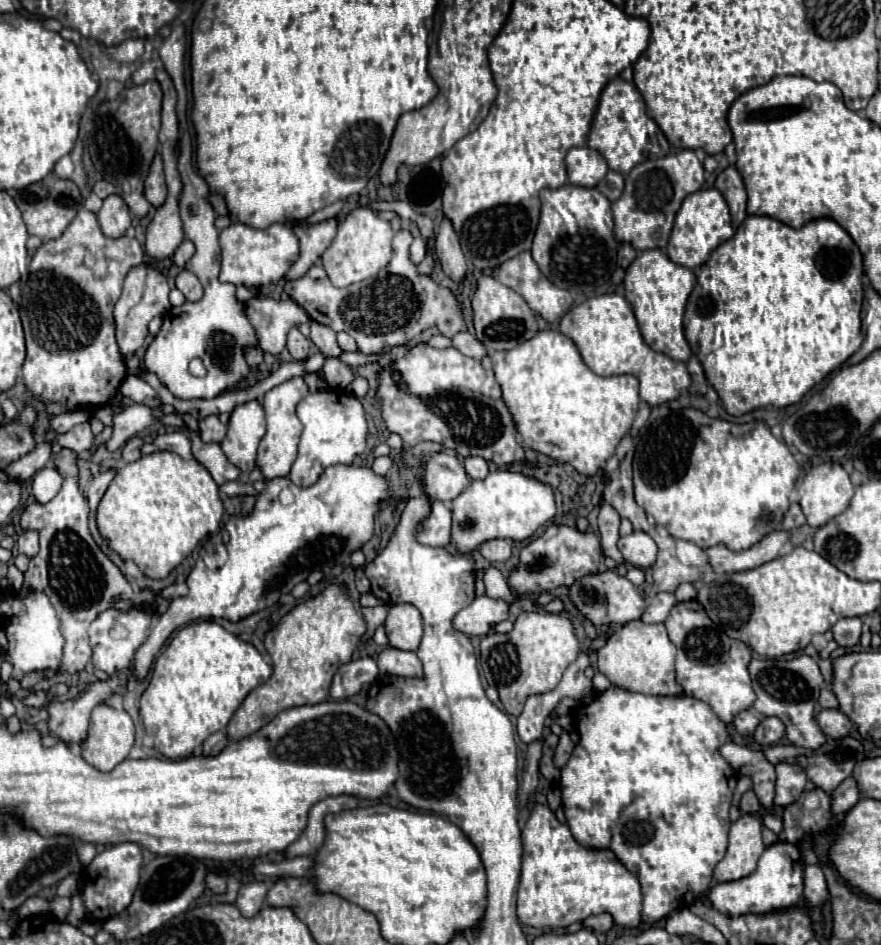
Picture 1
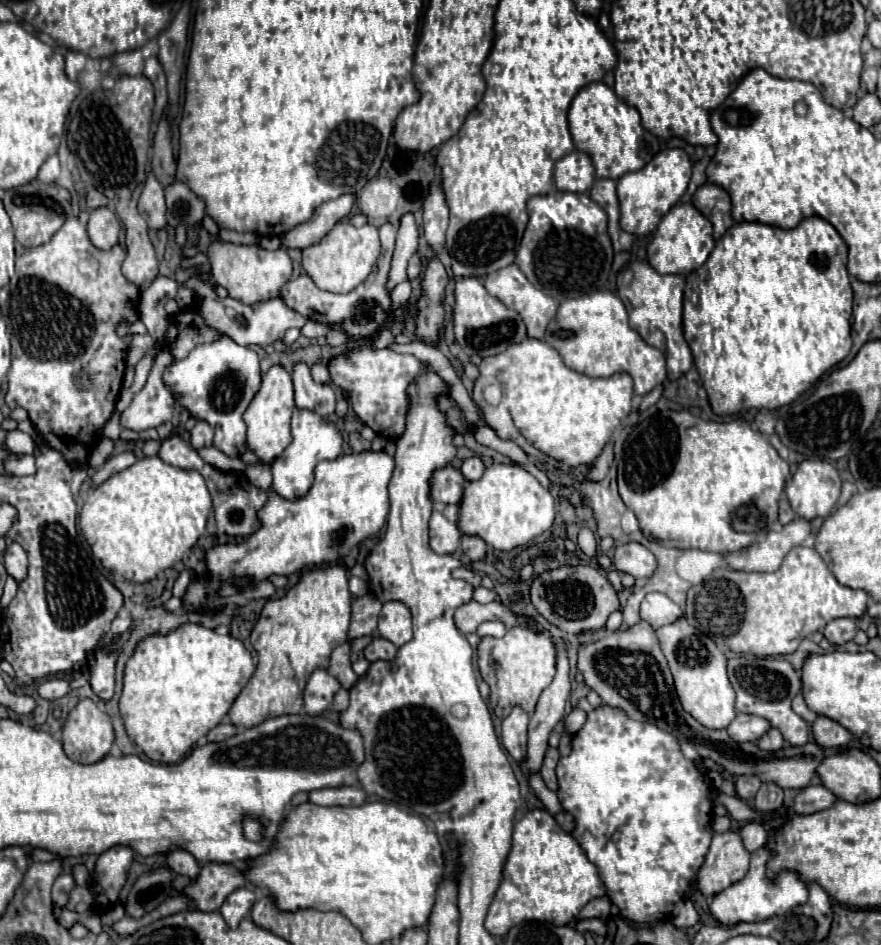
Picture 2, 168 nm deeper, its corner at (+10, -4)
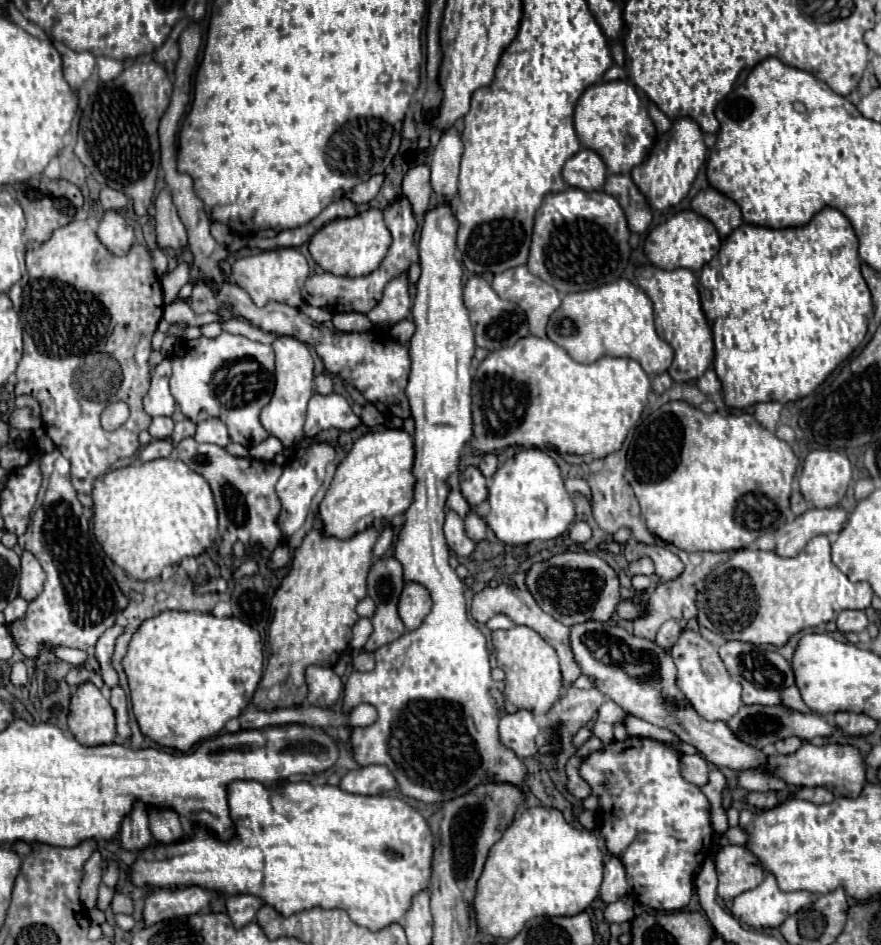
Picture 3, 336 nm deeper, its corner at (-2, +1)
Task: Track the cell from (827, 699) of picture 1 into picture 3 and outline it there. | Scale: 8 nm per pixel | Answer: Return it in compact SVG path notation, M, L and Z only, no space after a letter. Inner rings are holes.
M796 686L784 688L784 696L780 696L780 700L782 700L784 706L788 706L788 708L792 708L792 710L798 710L798 712L810 712L810 708L802 702L800 692L796 690Z

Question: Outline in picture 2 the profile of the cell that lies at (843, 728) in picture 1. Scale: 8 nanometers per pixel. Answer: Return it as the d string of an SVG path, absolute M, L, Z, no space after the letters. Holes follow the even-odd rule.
M824 715L816 717L816 721L812 723L812 733L816 743L822 747L840 747L840 745L846 745L850 739L850 733L840 723Z

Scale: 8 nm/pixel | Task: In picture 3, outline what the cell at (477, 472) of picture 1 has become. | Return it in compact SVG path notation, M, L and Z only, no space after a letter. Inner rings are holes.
M484 454L480 458L480 472L486 476L486 478L492 478L492 474L496 472L496 466L498 466L498 460L494 454Z

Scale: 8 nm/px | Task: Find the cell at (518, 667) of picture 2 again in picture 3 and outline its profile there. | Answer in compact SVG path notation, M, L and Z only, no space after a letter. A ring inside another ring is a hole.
M514 626L510 630L494 630L492 632L492 644L496 650L496 664L506 674L506 694L504 694L504 708L506 712L518 712L528 710L534 716L546 714L552 704L560 698L562 690L562 674L558 666L556 650L540 638L538 632L534 632L528 626Z

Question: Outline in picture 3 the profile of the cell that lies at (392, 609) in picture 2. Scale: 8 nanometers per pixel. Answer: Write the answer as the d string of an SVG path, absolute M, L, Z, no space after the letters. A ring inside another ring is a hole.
M408 582L402 590L400 602L398 602L398 614L406 626L406 630L414 630L422 624L426 614L432 608L432 600L428 590L422 584Z

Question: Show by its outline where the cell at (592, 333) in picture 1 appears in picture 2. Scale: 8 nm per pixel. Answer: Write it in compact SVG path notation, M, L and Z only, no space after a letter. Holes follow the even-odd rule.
M594 291L576 299L564 299L554 321L546 329L546 343L552 345L564 363L588 377L610 377L614 373L628 373L634 377L634 393L644 397L656 385L668 381L664 353L646 345L640 335L630 329L628 313L622 301L610 291Z

